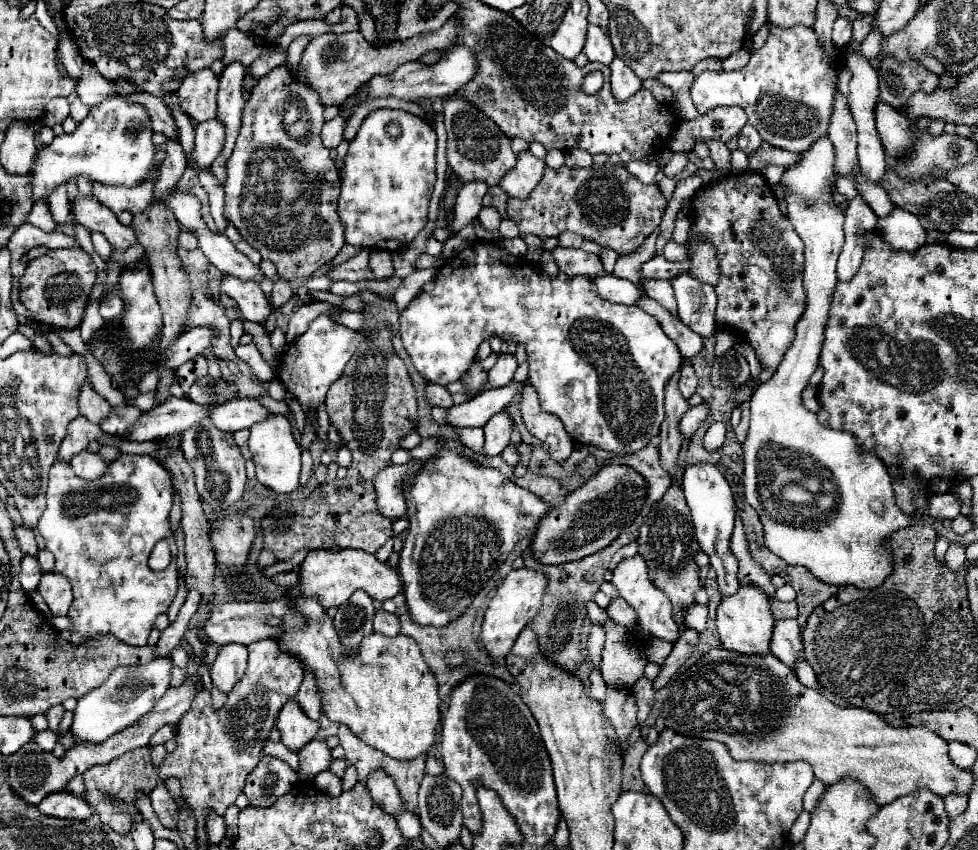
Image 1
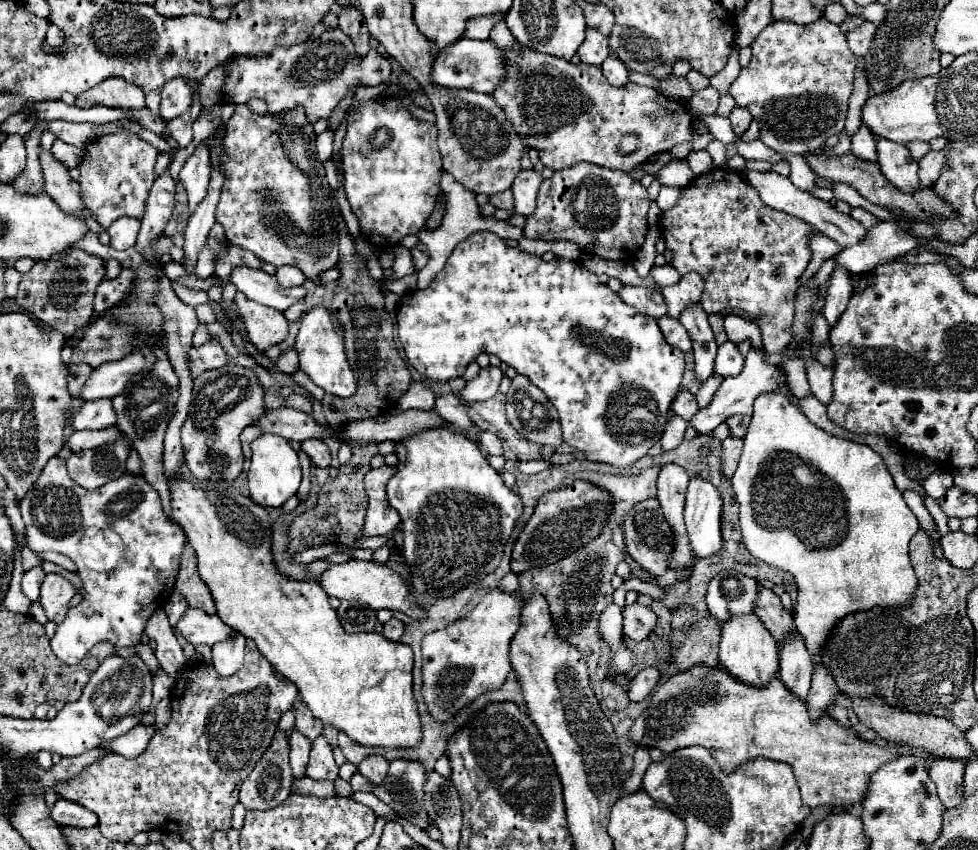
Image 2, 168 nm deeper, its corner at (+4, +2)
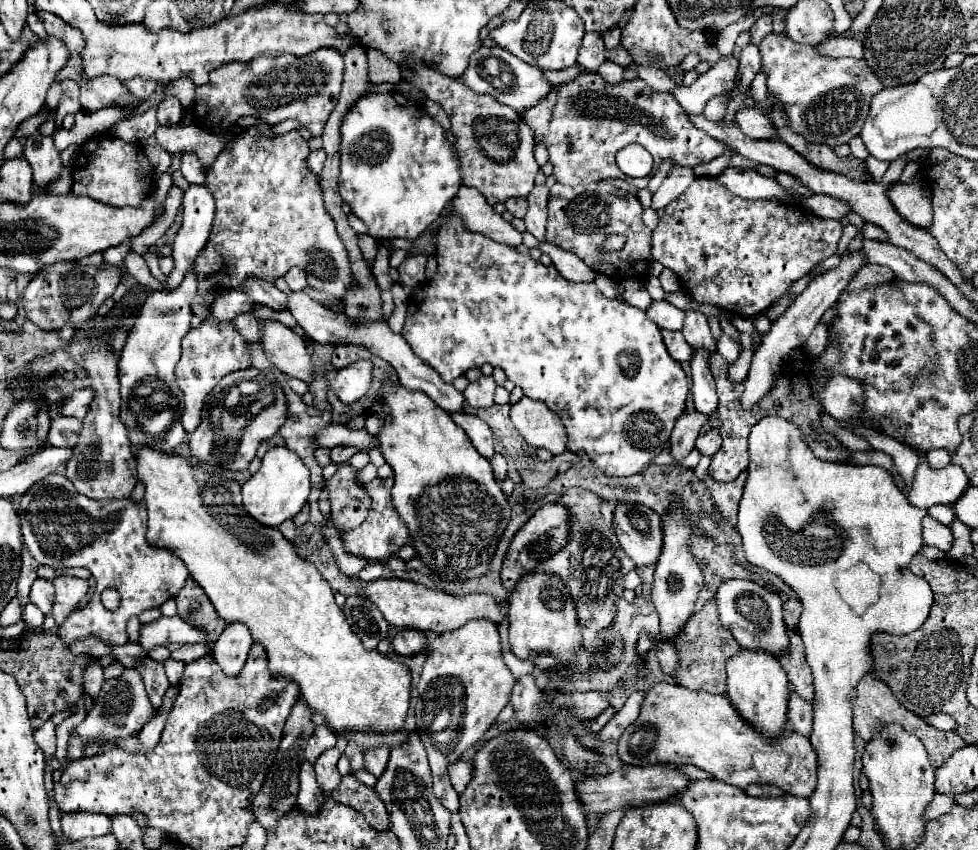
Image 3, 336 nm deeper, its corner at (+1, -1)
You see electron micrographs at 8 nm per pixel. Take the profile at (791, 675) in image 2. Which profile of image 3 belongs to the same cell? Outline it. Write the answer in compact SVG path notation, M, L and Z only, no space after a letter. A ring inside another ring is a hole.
M792 693L790 701L788 701L788 721L790 721L794 731L808 737L810 727L812 727L812 705L810 705L810 701L802 701L802 697L798 697L798 693Z

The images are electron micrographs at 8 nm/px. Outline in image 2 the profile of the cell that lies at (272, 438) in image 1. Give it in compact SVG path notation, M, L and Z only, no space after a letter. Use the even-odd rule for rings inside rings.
M263 434L261 438L251 442L251 468L247 472L249 478L249 496L255 504L265 508L279 508L283 506L291 496L297 494L301 484L301 464L297 450L291 448L291 444L279 436Z

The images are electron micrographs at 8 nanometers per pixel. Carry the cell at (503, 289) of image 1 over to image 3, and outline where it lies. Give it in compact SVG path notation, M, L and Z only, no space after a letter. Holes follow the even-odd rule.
M448 215L446 223L438 231L438 251L436 251L436 261L438 261L438 271L436 275L426 283L424 289L418 289L410 301L408 301L408 315L406 323L402 329L402 337L408 341L412 347L414 355L420 357L426 365L434 367L434 371L442 377L442 381L452 383L456 377L464 375L472 367L480 367L484 363L490 363L494 367L502 367L506 377L514 381L518 387L522 387L524 395L536 401L544 401L554 413L560 415L566 433L568 433L568 451L584 451L590 461L602 469L604 475L608 477L628 477L634 473L640 473L644 465L654 461L654 457L668 447L668 439L672 433L672 427L676 419L684 413L686 409L686 397L688 397L688 377L678 361L666 353L666 345L662 345L662 335L658 325L646 317L642 309L636 309L628 305L626 301L620 299L608 299L600 293L600 289L590 281L590 283L574 283L564 279L554 265L546 267L540 261L532 261L528 253L518 253L510 245L496 243L480 233L470 233L468 229L462 227L460 219L454 215Z

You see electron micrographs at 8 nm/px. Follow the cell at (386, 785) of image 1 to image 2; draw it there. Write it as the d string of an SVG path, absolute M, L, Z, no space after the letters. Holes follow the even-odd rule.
M371 754L367 756L361 764L359 764L359 774L363 774L367 780L371 780L373 784L379 784L385 774L387 774L387 768L389 768L389 762L379 756L379 754Z

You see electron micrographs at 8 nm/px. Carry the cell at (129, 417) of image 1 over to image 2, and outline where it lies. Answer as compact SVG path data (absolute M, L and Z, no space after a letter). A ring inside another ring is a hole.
M103 398L99 402L85 402L73 416L71 416L71 428L73 430L99 430L115 424L115 410L111 406L109 398Z

